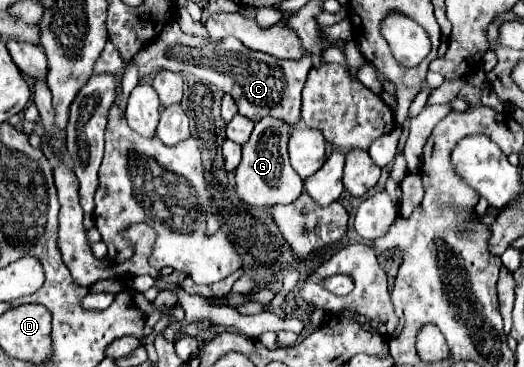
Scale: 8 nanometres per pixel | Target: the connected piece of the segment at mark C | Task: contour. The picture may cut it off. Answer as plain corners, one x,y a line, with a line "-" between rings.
176,16
170,18
168,28
164,28
162,32
164,34
148,44
138,58
140,78
150,76
160,68
194,74
204,84
214,84
222,92
228,92
236,100
238,112
254,122
264,116
276,116
286,120
288,124
296,124
300,120
300,92
304,88
308,70
312,68
312,54
308,50
304,50
300,60
280,60
270,54
250,50
236,38
224,38
220,42
200,42
200,38
184,34
180,30

